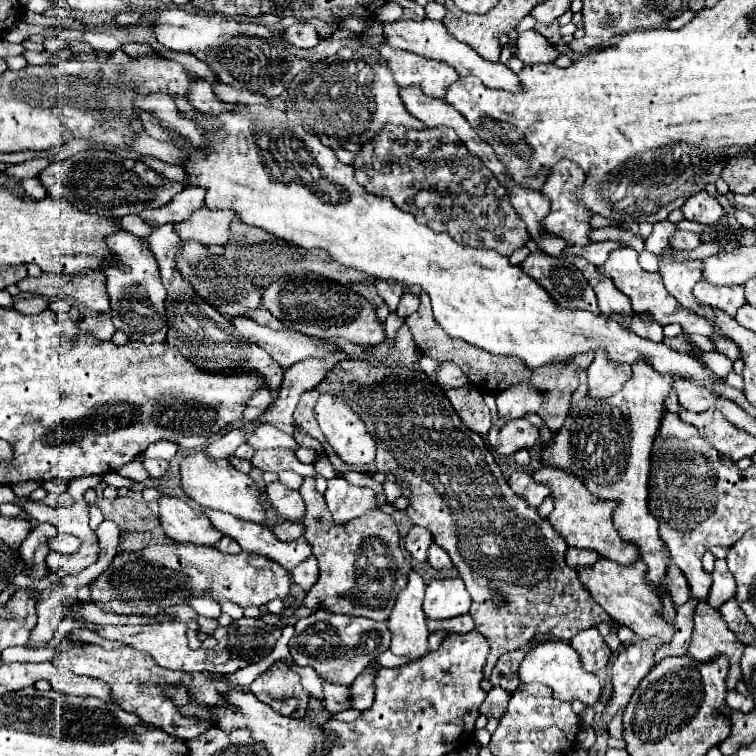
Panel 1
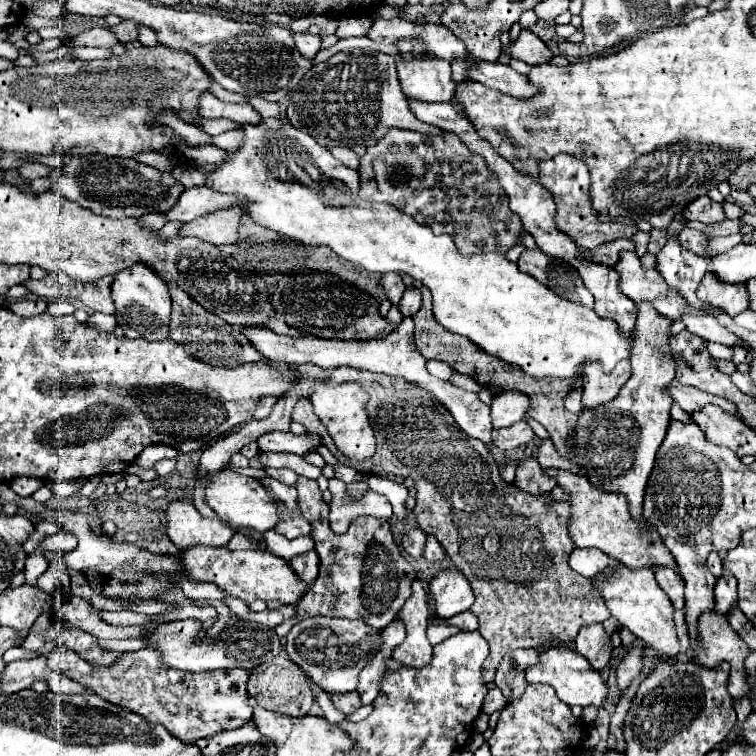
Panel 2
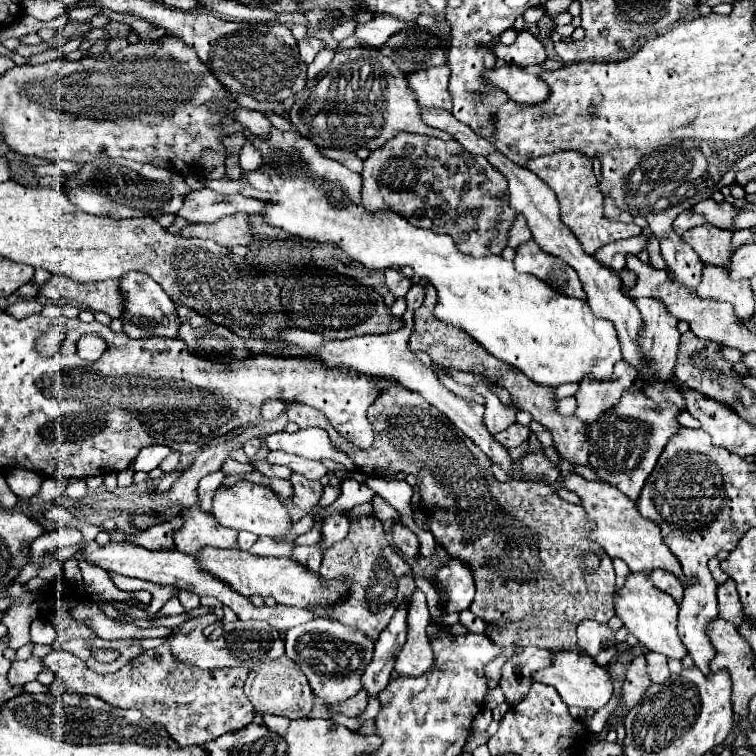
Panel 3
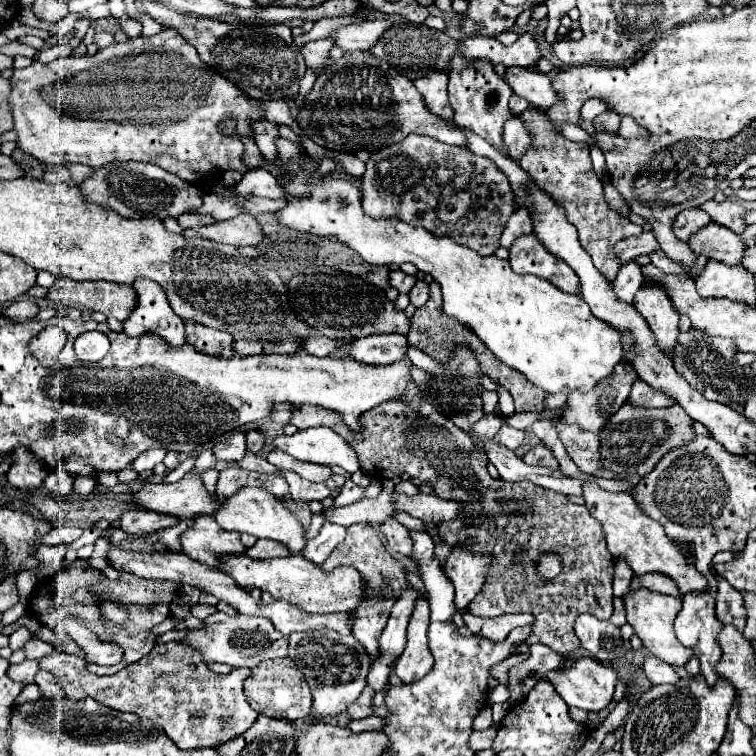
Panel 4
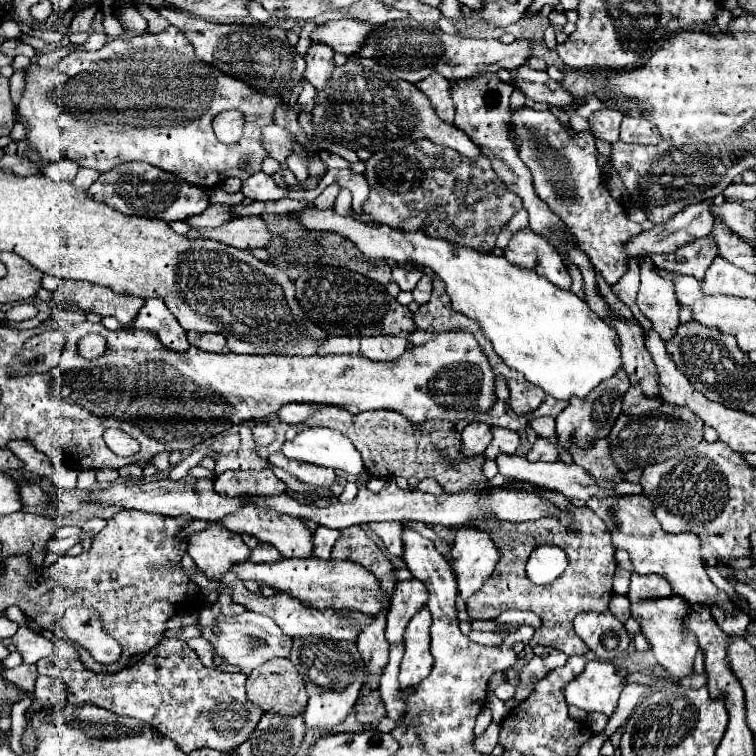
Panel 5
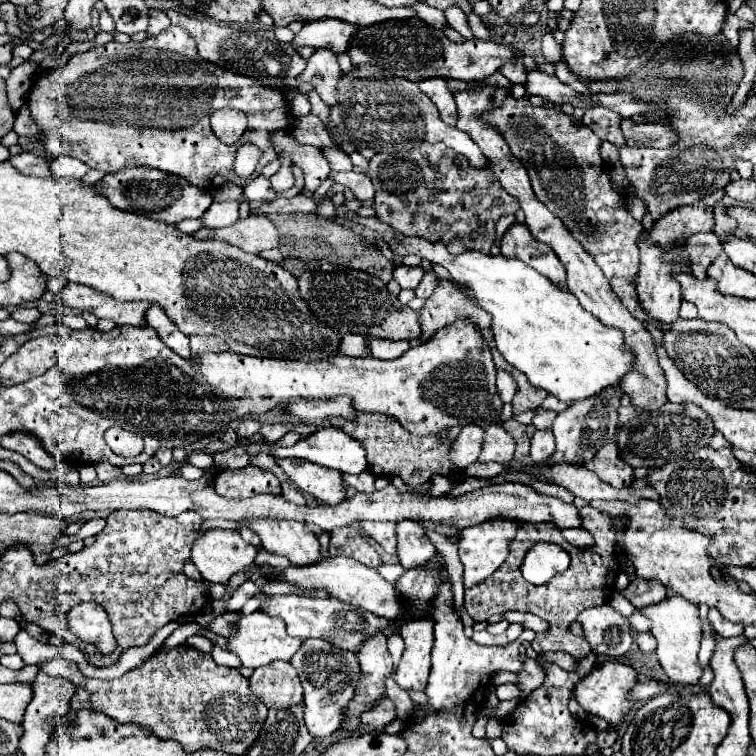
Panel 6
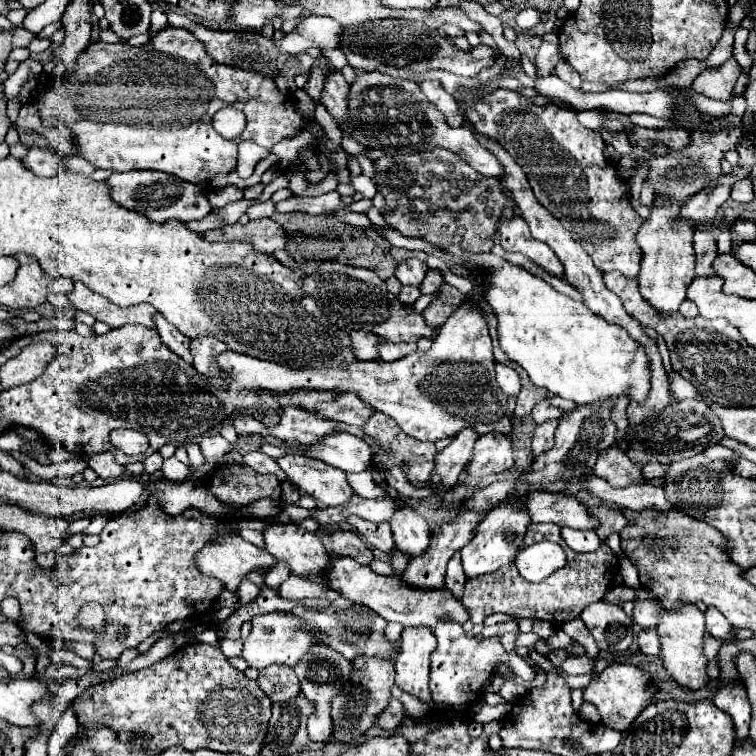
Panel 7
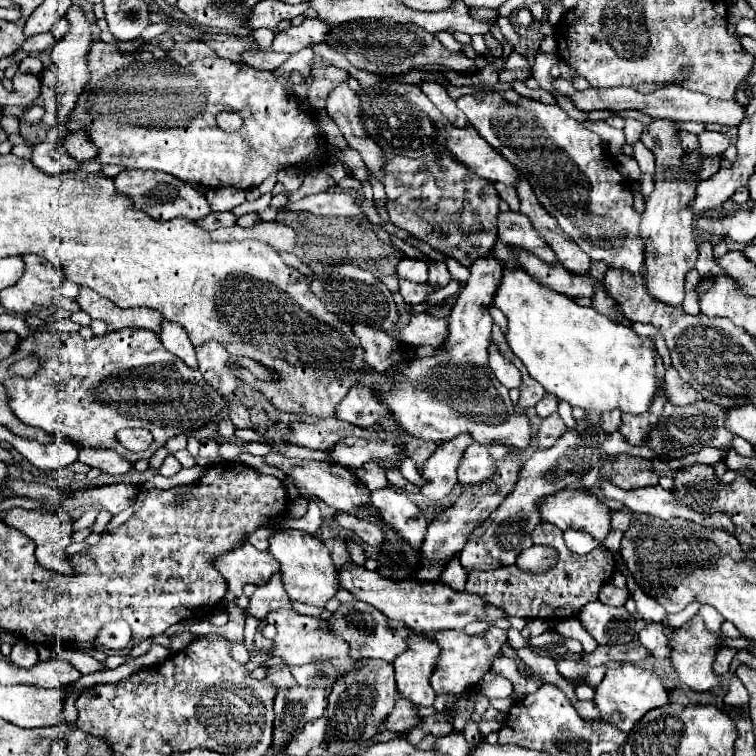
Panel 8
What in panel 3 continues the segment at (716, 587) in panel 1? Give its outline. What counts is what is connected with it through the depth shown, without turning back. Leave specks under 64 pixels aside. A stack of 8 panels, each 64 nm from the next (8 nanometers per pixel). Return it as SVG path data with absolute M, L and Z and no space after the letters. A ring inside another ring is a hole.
M732 578L718 584L718 616L730 620L732 624L740 624L744 618L740 598L736 596L736 582Z

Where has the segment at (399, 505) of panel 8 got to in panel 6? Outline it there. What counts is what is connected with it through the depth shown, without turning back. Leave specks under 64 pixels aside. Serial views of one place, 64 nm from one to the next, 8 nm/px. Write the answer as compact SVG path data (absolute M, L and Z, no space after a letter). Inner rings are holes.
M368 470L358 475L343 473L342 478L344 478L346 484L354 486L358 492L372 492L372 490L374 490L374 480L376 480L376 476L374 476L372 472L368 472ZM410 520L398 522L396 532L398 532L398 558L400 558L400 564L404 568L428 568L430 562L436 564L436 548L426 538L424 528L422 528L420 522L410 522Z

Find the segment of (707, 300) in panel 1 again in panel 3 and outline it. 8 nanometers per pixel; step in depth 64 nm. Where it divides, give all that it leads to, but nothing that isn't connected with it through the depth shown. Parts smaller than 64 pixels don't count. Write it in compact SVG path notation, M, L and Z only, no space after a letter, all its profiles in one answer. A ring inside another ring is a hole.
M706 264L702 282L696 288L700 298L730 302L738 318L750 316L754 312L754 298L750 290L750 280L730 280L728 270L720 266Z

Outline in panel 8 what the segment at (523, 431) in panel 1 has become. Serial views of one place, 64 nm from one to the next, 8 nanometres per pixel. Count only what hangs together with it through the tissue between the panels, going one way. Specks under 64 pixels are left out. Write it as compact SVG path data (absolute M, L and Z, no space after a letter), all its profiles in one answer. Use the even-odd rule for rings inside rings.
M470 444L458 468L458 482L478 484L488 480L488 476L492 476L492 468L496 468L496 462L504 460L508 452L510 450L504 448L504 444Z

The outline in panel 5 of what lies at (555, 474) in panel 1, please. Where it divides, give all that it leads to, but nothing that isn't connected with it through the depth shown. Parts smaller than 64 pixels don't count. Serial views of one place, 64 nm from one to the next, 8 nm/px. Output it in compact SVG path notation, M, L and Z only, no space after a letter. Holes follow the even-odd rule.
M592 496L592 500L586 502L588 508L592 508L596 514L608 512L608 528L612 534L612 544L614 550L626 550L630 554L630 560L634 564L634 570L638 574L660 574L666 576L666 580L672 584L674 594L690 600L690 602L708 602L708 604L718 604L722 606L726 612L736 614L738 610L748 614L748 606L746 600L736 594L734 598L730 598L728 594L720 592L712 580L708 578L700 554L698 554L698 546L700 540L696 534L692 532L682 532L682 534L668 534L662 530L660 522L652 516L652 502L644 496L608 496L608 498L598 498ZM656 560L656 566L652 566L652 562Z

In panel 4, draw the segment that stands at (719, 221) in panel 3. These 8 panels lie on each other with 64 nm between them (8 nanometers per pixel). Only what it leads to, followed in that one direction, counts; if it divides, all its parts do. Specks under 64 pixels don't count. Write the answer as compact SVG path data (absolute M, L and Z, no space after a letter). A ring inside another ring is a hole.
M708 200L700 208L704 208L708 212L708 216L712 216L712 222L730 228L736 234L740 234L746 228L746 224L744 224L746 208L742 204L738 204L736 200L724 200L722 204Z

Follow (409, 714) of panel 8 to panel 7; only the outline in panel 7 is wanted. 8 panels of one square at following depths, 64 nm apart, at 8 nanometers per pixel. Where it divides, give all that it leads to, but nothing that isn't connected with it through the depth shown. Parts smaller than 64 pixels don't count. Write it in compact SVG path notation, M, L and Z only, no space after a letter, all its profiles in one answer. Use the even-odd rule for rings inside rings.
M390 700L388 708L384 712L380 712L380 716L376 716L376 726L382 730L394 730L394 726L400 726L404 718L404 710L402 704L396 700Z

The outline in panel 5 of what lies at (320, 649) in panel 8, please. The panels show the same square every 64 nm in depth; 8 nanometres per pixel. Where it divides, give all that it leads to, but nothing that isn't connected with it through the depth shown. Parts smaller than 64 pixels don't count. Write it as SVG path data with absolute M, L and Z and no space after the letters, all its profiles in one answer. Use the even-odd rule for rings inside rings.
M244 612L240 616L220 616L220 618L216 618L214 628L218 630L210 636L210 644L212 644L214 654L220 656L228 664L240 666L244 672L252 672L260 664L264 664L272 658L278 658L278 656L288 658L288 654L292 650L292 638L286 636L276 626L276 622L272 622L264 614Z

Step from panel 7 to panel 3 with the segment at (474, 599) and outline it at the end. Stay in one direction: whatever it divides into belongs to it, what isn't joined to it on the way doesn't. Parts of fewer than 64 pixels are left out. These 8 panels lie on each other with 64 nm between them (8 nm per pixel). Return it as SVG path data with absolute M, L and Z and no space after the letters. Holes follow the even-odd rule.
M378 376L376 384L382 386L382 392L368 410L368 420L374 426L374 446L370 452L350 444L334 430L322 412L311 406L290 404L287 409L288 419L300 429L324 429L333 445L346 452L353 459L352 462L356 462L356 470L366 476L386 478L386 474L414 474L420 488L420 500L424 500L428 506L448 508L448 512L428 512L424 528L434 534L450 558L456 558L472 568L476 598L470 610L492 626L488 634L490 640L506 652L514 652L518 646L562 650L577 644L576 628L582 620L588 618L608 622L614 616L614 568L612 560L602 552L602 548L588 540L588 530L592 524L588 524L582 506L564 502L548 484L530 484L522 480L510 484L498 482L492 474L492 460L488 460L488 456L468 436L464 436L442 412L438 412L438 408L428 404L418 392L406 390L402 384L388 378ZM584 552L596 552L602 556L600 568L594 574L586 574L578 566L578 558Z

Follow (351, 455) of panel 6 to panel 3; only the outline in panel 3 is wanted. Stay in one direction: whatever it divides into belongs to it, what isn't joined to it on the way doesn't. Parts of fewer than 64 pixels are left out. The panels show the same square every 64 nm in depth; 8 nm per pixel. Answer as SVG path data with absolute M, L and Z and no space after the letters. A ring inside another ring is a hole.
M306 428L306 430L298 430L294 434L276 432L276 434L270 434L268 438L264 438L264 442L266 442L268 450L290 452L290 454L302 456L306 460L334 460L334 462L344 464L348 470L356 468L346 454L338 452L330 444L328 434L320 428Z

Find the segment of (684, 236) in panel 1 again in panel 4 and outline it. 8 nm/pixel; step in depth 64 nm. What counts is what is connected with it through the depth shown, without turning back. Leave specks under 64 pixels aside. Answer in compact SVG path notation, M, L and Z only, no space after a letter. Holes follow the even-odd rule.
M714 222L696 232L696 236L688 240L688 244L698 256L704 256L706 260L716 260L730 266L740 264L742 260L744 242L740 240L740 236Z

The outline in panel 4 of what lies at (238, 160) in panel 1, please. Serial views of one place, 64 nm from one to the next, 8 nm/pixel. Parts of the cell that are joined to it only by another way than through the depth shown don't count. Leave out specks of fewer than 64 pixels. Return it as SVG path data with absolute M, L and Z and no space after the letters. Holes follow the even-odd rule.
M278 136L276 138L276 164L292 166L292 180L282 174L282 188L288 194L286 206L276 212L276 218L282 226L308 232L314 236L336 236L342 244L346 244L350 250L354 250L358 256L362 256L370 266L400 266L402 262L412 262L418 272L430 274L434 282L442 288L442 312L456 322L468 326L484 344L486 348L502 360L506 366L516 368L522 372L534 386L542 388L548 394L560 392L564 386L568 390L582 390L588 392L594 384L598 384L602 378L613 373L614 364L622 360L622 344L620 344L620 332L614 330L610 324L604 324L596 316L592 316L588 304L580 296L566 294L558 290L554 284L550 284L544 278L532 276L532 274L516 274L512 272L508 260L500 260L498 256L478 256L470 248L464 248L456 244L448 236L432 236L424 228L412 228L410 224L404 224L402 220L376 220L372 216L366 216L360 204L360 188L356 188L352 182L344 178L332 176L334 172L342 172L342 168L336 168L324 176L320 176L316 182L306 184L316 172L304 170L302 166L308 164L308 154L302 142L294 142L288 138Z

